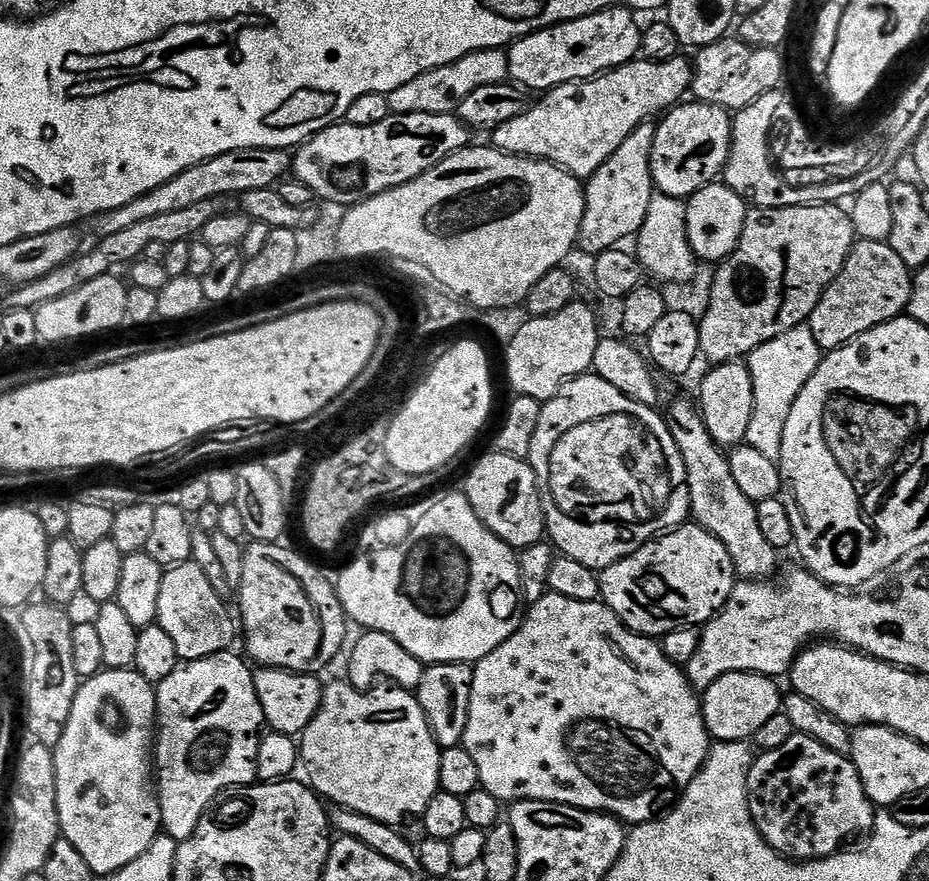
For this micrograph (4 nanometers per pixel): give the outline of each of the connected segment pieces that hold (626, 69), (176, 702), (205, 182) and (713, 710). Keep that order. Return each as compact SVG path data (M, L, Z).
M679 55L656 64L652 60L637 58L594 80L563 84L541 95L537 104L535 101L510 122L502 122L502 126L493 128L491 147L511 156L548 160L580 181L587 181L598 166L602 166L602 162L606 162L606 158L630 138L634 129L667 113L689 95L694 64L691 59L684 59Z
M229 650L219 652L213 656L207 656L201 660L189 660L182 662L161 684L155 685L156 689L156 726L154 729L154 784L158 789L158 799L160 801L160 826L163 835L169 836L174 841L185 840L198 830L198 822L204 817L208 807L216 797L222 792L227 792L230 788L239 788L241 786L251 786L257 783L258 777L256 767L258 766L258 746L260 737L265 731L264 715L262 706L258 702L258 694L254 690L253 669L248 668L249 661L243 655L235 656L235 651Z
M243 148L230 150L226 154L218 154L218 158L210 158L198 166L190 166L182 170L170 182L162 182L154 190L142 194L134 202L109 212L101 212L95 217L96 236L101 240L110 238L110 234L118 234L134 222L146 222L146 218L158 218L158 214L174 214L174 210L187 210L197 202L220 200L224 196L239 198L250 190L262 190L279 185L289 175L292 167L292 156L283 148Z
M731 672L703 689L704 721L709 737L716 742L751 741L781 711L782 695L775 679L756 672Z

